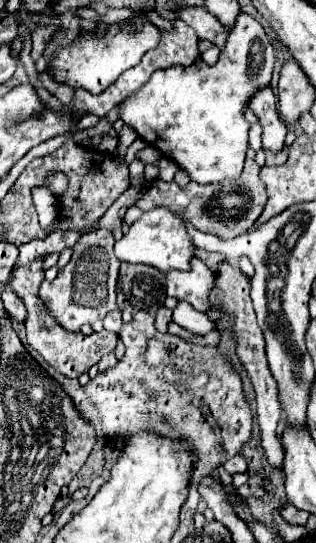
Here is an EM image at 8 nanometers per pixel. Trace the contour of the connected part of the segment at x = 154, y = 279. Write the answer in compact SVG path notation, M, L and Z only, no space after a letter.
M122 263L118 285L130 305L144 311L152 311L160 307L164 295L164 273L148 265Z

